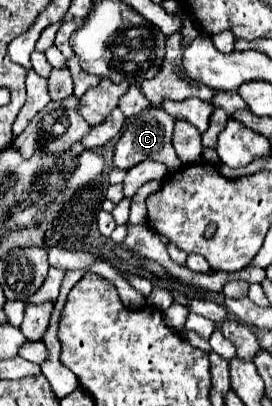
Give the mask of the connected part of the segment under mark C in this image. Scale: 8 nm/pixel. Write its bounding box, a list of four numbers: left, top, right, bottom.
[114,108,182,172]

